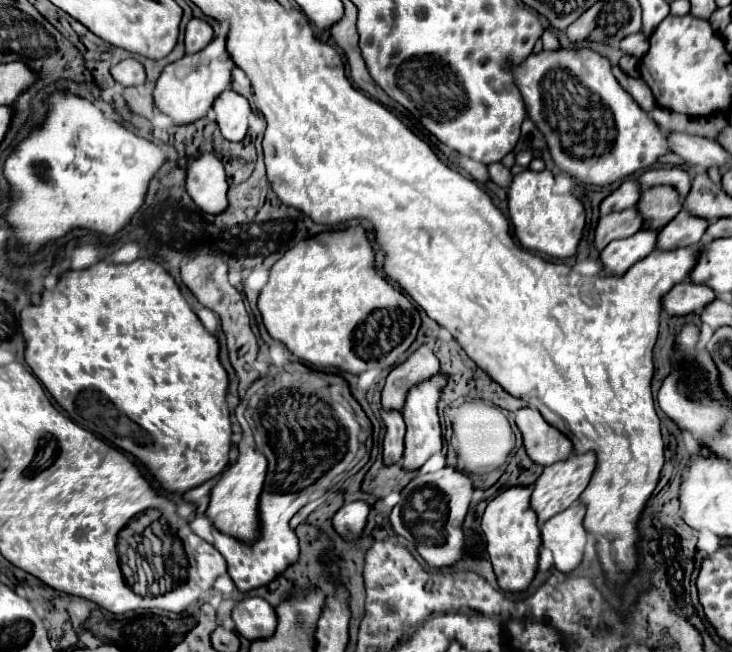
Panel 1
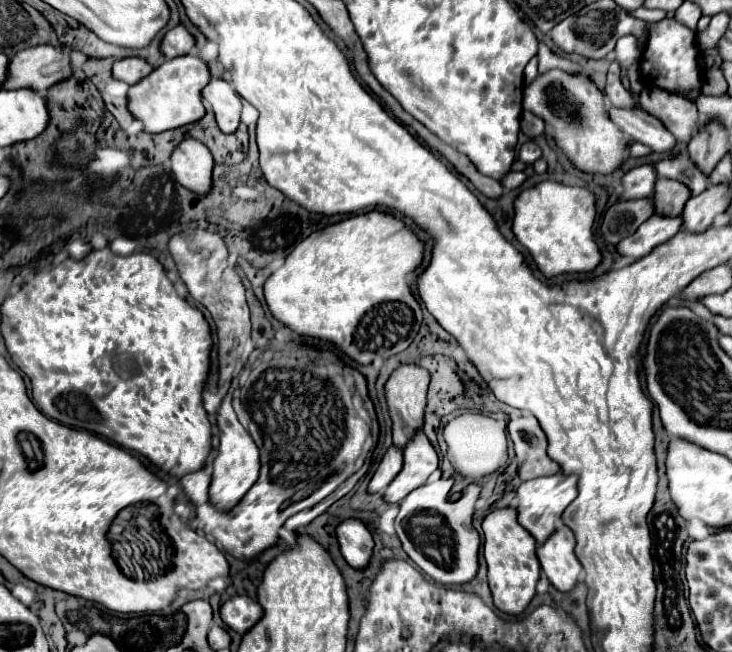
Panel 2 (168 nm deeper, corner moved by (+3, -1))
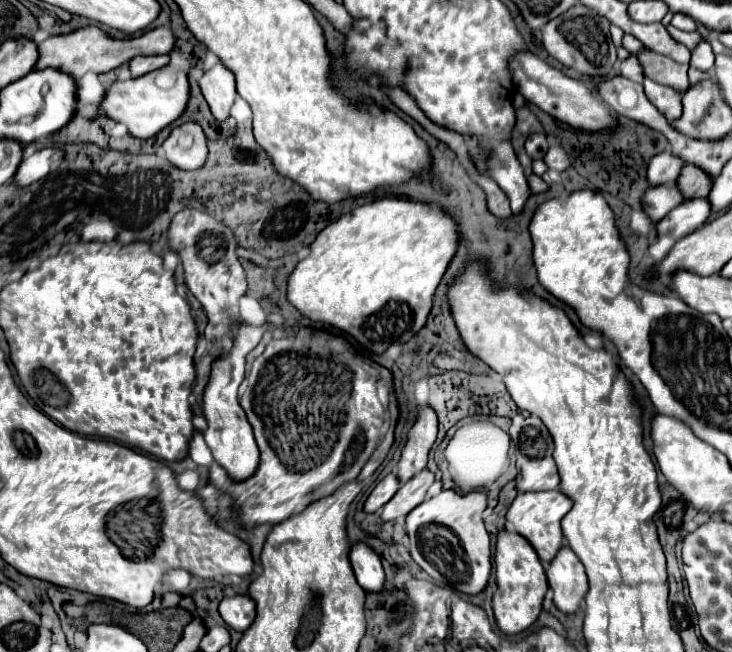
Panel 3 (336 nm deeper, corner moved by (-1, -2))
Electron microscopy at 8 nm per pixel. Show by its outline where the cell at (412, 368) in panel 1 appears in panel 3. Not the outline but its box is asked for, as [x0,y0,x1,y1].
[397,406,437,484]

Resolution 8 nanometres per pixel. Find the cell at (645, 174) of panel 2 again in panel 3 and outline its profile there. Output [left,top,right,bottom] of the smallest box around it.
[647,152,685,186]

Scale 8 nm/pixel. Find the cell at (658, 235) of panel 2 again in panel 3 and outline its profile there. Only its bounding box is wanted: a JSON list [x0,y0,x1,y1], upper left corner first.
[657,198,711,240]

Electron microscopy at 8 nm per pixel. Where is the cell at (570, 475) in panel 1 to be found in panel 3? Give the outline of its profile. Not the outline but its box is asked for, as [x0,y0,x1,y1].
[507,490,573,566]

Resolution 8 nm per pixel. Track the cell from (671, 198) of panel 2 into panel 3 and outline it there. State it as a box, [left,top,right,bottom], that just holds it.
[677,164,711,200]

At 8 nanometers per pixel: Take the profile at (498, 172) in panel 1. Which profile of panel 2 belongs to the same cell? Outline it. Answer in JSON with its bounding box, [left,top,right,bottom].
[501,171,525,191]

